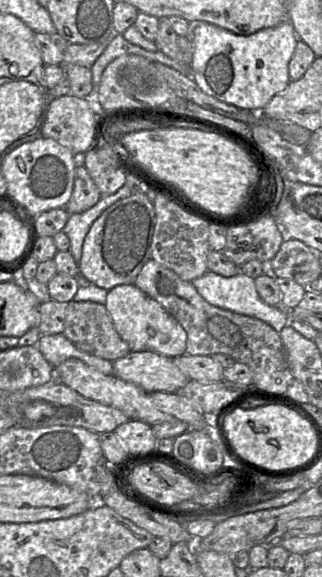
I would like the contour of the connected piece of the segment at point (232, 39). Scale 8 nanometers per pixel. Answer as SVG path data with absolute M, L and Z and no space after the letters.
M289 20L246 36L200 22L194 29L191 77L211 97L239 108L262 111L290 83L288 65L298 40Z

